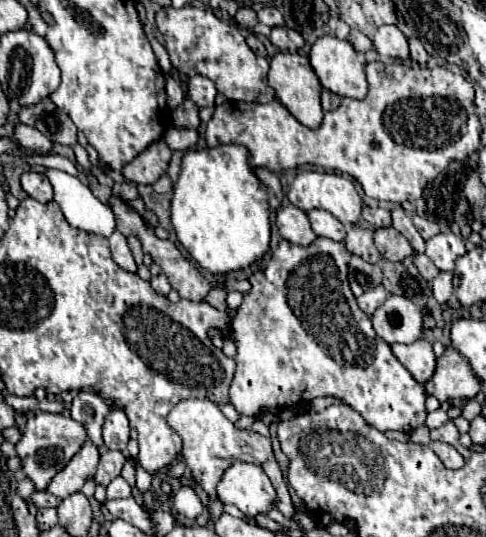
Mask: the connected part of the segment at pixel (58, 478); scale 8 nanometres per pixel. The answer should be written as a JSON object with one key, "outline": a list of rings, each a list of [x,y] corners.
{"outline":[[[88,440],[82,450],[52,478],[46,492],[54,494],[58,500],[78,492],[88,478],[96,474],[98,466],[98,448]]]}

